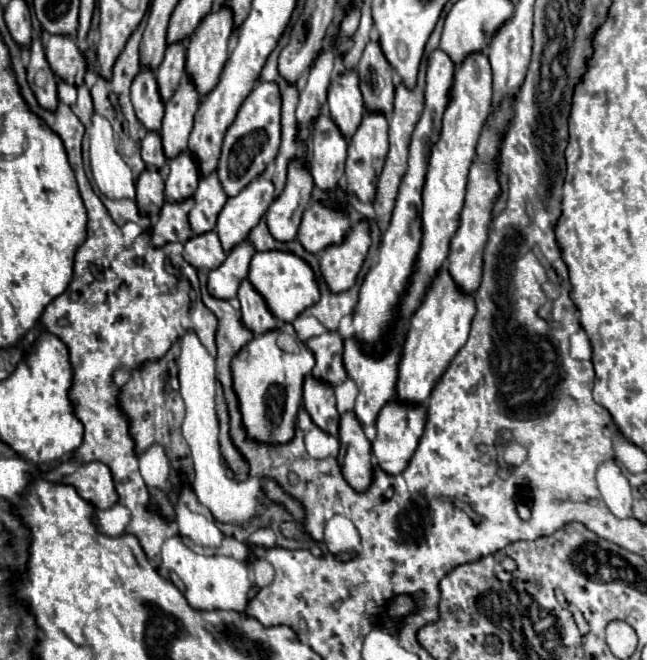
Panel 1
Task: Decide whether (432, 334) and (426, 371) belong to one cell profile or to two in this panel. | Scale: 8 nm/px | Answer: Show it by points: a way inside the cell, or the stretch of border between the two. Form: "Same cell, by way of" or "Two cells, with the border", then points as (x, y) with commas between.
Same cell, by way of (424, 368)

